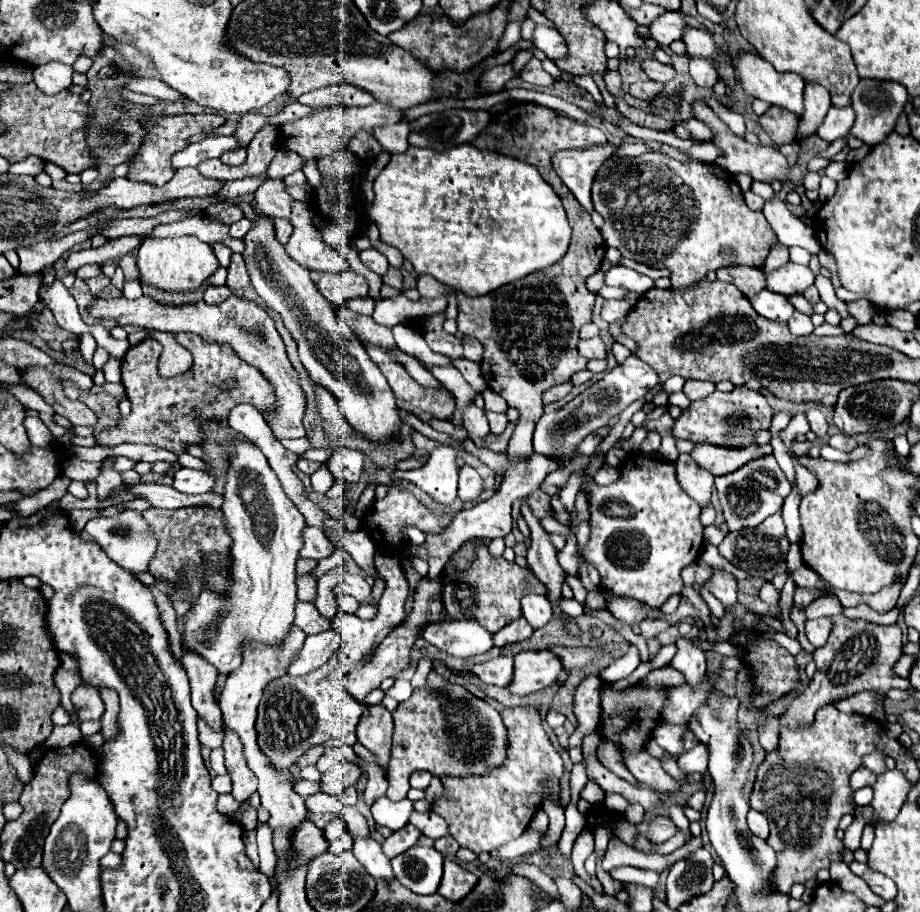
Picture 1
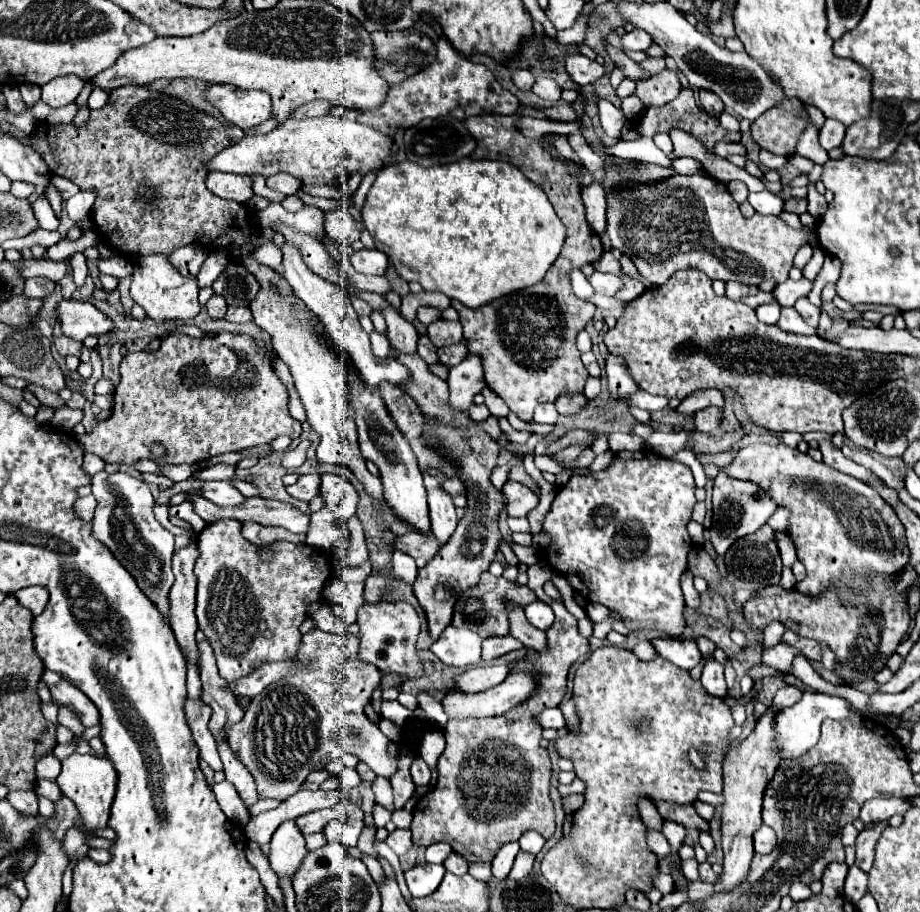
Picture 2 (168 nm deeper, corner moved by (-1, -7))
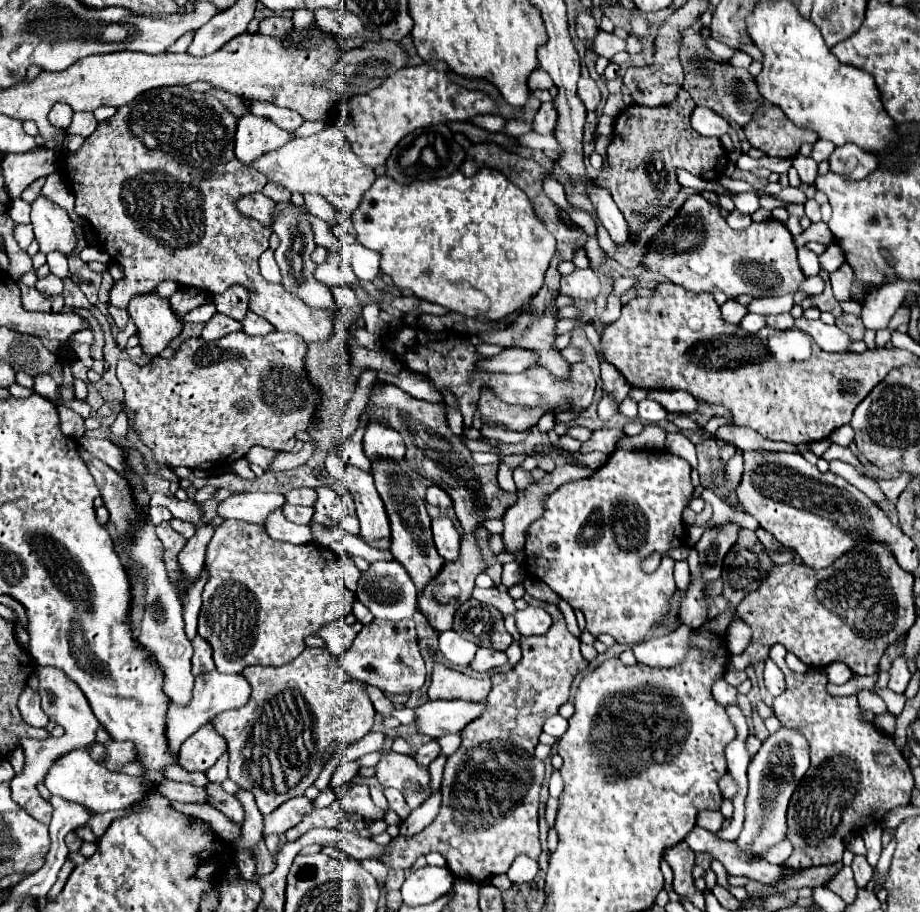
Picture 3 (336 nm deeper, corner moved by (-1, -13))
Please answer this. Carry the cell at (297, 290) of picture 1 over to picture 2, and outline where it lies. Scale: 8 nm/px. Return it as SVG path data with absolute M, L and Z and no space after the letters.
M349 365L349 385L351 385L351 405L355 409L355 423L359 431L359 447L365 459L373 461L379 467L379 477L383 483L385 503L391 507L393 515L403 523L413 527L415 533L429 535L429 509L427 509L427 491L423 487L423 475L417 467L417 459L405 437L397 431L391 415L381 403L379 387L363 387L353 365Z

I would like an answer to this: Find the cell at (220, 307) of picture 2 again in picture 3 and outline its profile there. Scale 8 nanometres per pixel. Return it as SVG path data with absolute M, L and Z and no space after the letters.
M215 313L211 317L211 321L207 321L201 337L207 342L215 341L215 339L221 339L221 337L233 333L233 331L239 331L239 329L241 329L241 323L239 321L235 321L231 317L225 317L221 313Z

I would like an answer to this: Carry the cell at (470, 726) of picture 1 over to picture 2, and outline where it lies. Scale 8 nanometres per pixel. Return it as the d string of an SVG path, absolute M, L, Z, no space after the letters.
M415 753L401 755L401 759L399 759L399 771L391 777L391 787L393 787L393 797L395 797L395 809L403 809L403 805L416 792L410 775L413 757L415 757Z

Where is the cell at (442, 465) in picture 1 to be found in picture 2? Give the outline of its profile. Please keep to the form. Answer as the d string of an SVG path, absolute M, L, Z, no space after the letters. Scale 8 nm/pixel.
M437 485L435 489L427 491L429 493L429 515L431 515L431 531L441 539L441 545L447 543L447 539L453 535L455 525L457 525L457 515L455 515L455 505L451 501L451 495Z

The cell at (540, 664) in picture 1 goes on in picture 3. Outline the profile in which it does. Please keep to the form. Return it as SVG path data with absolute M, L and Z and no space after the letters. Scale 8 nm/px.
M463 699L453 701L427 701L425 705L417 707L417 723L421 735L441 737L447 733L459 733L465 725L481 717L487 709L485 701L473 703Z

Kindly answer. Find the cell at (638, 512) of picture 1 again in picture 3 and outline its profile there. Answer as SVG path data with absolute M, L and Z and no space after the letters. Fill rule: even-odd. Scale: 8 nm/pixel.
M617 449L611 453L611 457L607 459L607 463L603 467L599 467L595 471L593 477L589 479L577 479L577 481L569 481L565 485L561 485L555 493L551 493L545 501L545 513L541 519L533 521L527 529L527 543L525 543L525 551L527 551L527 571L535 577L539 577L543 583L547 583L561 599L565 599L573 609L581 609L585 619L587 619L587 629L597 637L601 633L607 633L611 635L617 643L621 645L637 645L641 643L669 613L669 601L673 599L675 591L677 591L677 585L675 585L675 579L673 579L673 565L675 565L675 559L669 555L669 551L679 545L679 541L683 541L683 535L685 535L685 529L683 529L683 509L689 505L689 501L693 499L693 483L691 483L691 465L681 459L681 457L675 457L673 453L669 451L645 451L645 449L633 449L633 451L623 451L623 449ZM651 553L659 553L661 555L661 565L659 569L655 569L653 573L645 573L643 571L643 561L651 555Z

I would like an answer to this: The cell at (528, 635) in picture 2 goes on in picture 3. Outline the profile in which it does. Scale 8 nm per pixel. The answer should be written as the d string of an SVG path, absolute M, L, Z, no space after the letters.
M475 587L473 589L473 597L477 601L481 601L481 603L491 603L493 607L497 607L503 613L503 617L509 617L509 615L517 613L515 599L509 593L501 593L497 587L491 587L491 589L479 589L479 587Z

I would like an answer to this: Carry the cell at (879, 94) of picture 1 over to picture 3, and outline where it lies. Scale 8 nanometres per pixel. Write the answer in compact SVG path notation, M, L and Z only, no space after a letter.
M847 143L843 147L837 147L831 157L829 157L829 165L831 171L841 173L843 177L849 179L863 179L869 173L873 173L881 163L881 157L869 151L863 151L861 147Z

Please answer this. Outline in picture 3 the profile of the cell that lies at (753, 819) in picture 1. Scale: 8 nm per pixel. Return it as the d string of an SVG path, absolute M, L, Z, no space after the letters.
M785 839L785 841L781 841L781 843L773 845L773 847L769 847L769 849L763 853L763 857L765 857L769 863L781 865L781 863L791 855L791 851L793 851L793 847L791 847L791 843Z

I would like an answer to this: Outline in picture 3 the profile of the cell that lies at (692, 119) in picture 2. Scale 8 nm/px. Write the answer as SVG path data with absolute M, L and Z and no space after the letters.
M681 91L679 97L661 107L625 107L615 117L613 141L607 149L607 167L601 169L595 179L601 187L607 187L613 195L613 201L623 211L629 231L641 227L641 215L657 215L679 191L675 181L675 169L685 169L691 175L701 179L721 179L729 163L725 149L719 139L701 137L689 123L695 101L687 91Z

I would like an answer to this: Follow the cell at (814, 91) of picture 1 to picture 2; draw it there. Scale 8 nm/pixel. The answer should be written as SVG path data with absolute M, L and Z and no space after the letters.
M809 125L809 127L805 129L805 133L801 135L799 143L797 143L797 153L799 153L801 157L811 159L811 161L817 163L817 165L823 165L823 163L829 161L829 157L827 157L827 151L819 145L817 135L819 135L819 131L817 131L813 125Z

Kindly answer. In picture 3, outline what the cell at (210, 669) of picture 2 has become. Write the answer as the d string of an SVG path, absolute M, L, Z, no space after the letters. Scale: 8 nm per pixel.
M195 637L193 639L193 675L197 677L199 673L209 673L215 669L213 657L211 657L211 645L207 641L203 641L203 637Z

